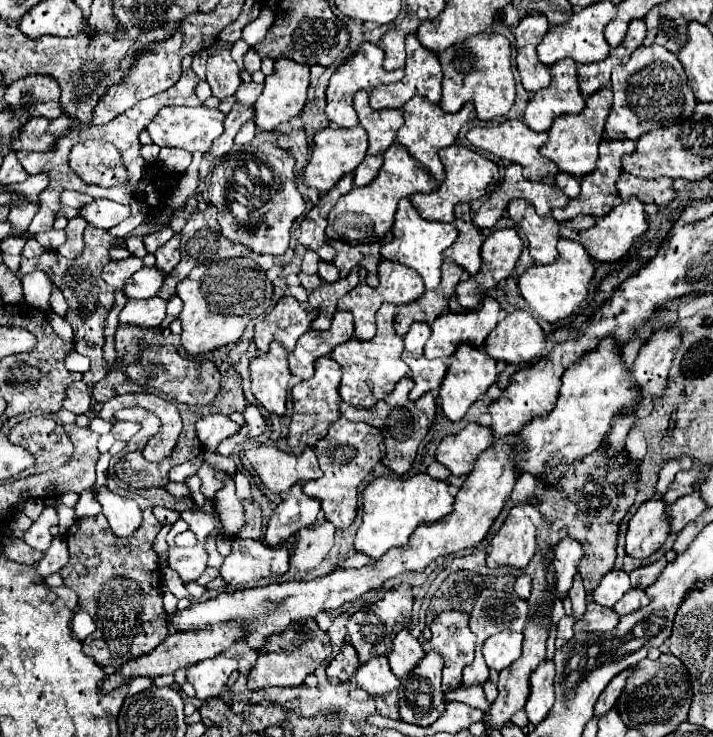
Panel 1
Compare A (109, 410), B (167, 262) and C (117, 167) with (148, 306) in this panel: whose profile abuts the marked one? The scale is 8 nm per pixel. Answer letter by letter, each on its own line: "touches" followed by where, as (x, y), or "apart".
A: apart
B: apart
C: apart

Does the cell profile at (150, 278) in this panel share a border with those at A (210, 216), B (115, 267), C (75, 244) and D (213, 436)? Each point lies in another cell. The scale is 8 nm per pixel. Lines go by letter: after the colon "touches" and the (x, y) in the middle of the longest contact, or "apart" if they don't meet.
A: touches (161, 285)
B: touches (130, 275)
C: apart
D: apart

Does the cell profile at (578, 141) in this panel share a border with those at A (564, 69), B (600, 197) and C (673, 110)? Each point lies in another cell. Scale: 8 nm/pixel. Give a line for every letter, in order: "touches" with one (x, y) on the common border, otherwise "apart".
A: touches (568, 113)
B: touches (597, 159)
C: touches (609, 111)

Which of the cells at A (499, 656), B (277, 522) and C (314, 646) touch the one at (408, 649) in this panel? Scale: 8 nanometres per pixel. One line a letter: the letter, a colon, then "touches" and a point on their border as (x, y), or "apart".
A: apart
B: apart
C: apart

